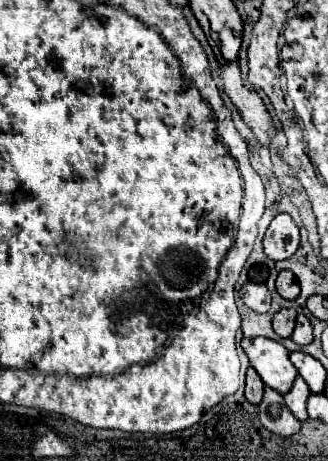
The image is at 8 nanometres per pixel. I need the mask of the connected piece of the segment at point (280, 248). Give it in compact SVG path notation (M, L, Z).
M279 213L263 237L265 255L273 261L289 259L299 247L299 227L287 213Z

